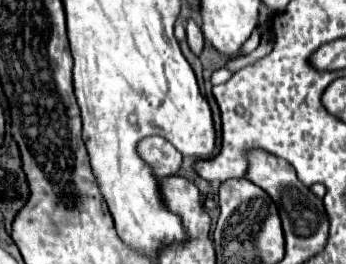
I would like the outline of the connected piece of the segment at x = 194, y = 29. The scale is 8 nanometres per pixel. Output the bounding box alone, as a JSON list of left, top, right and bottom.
[187,19,205,57]

